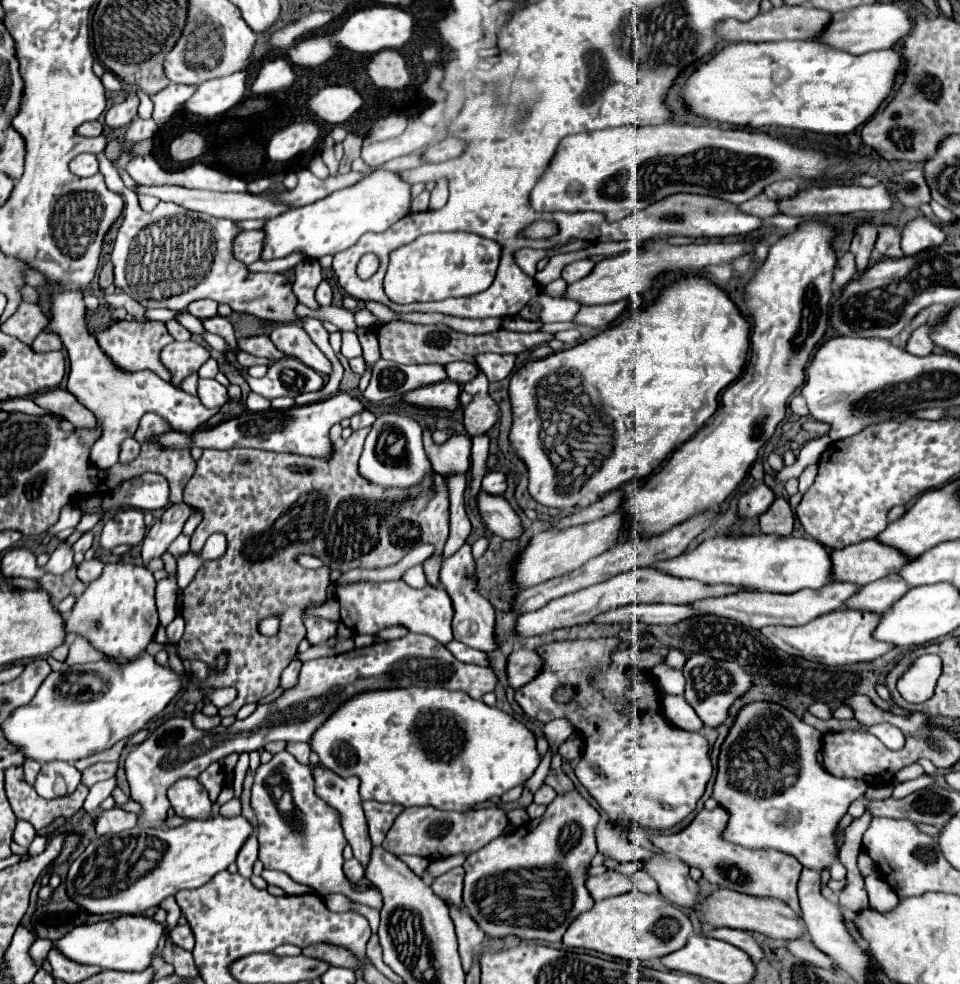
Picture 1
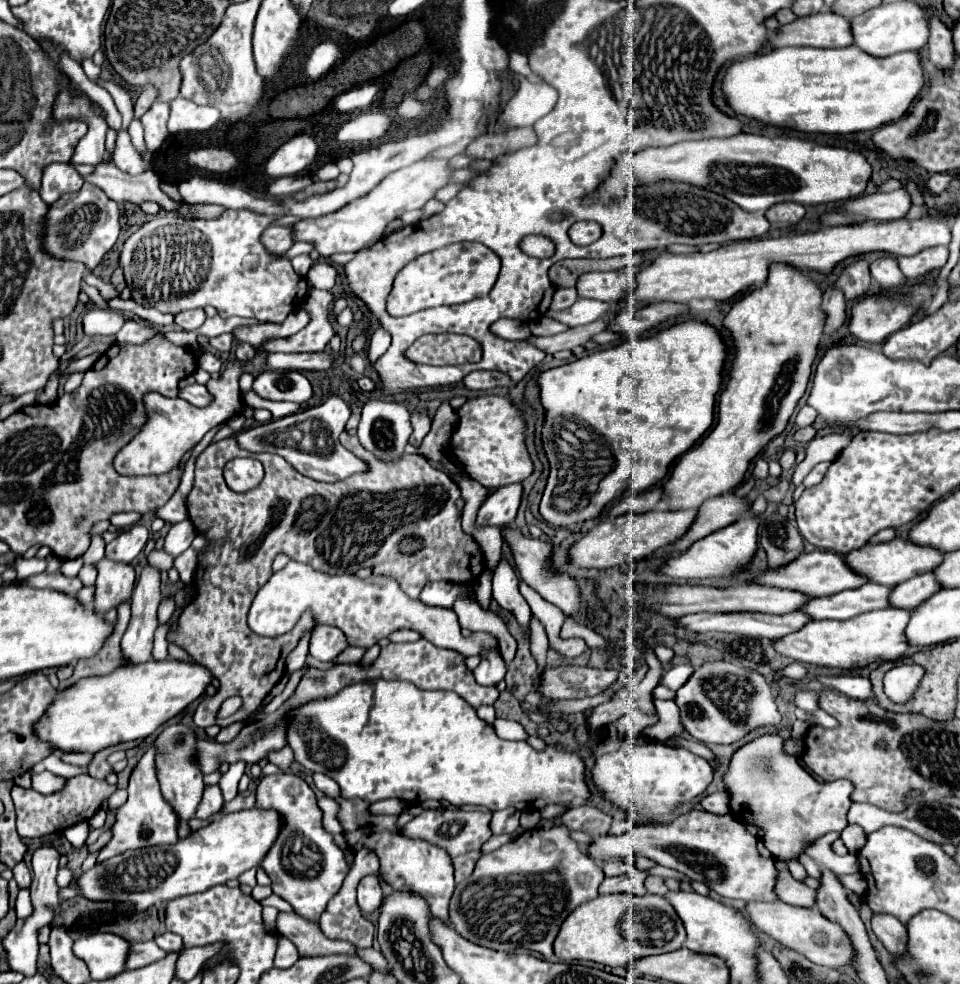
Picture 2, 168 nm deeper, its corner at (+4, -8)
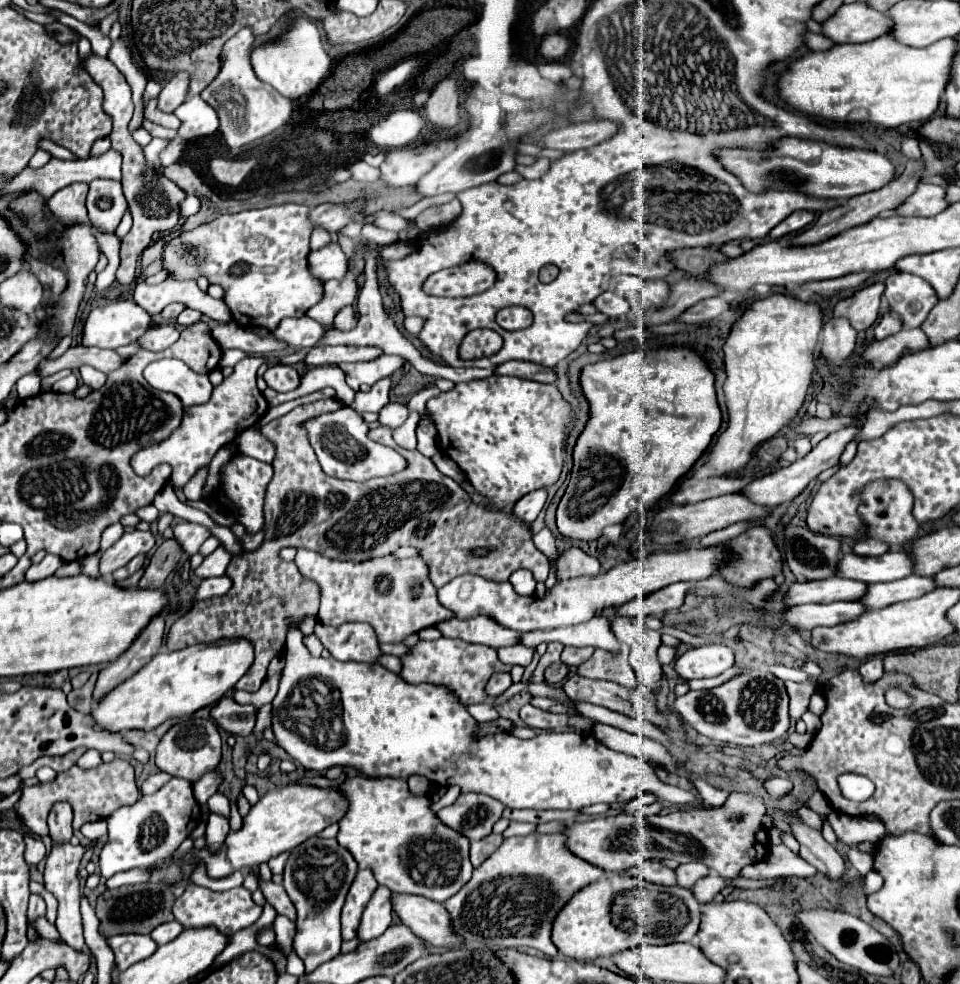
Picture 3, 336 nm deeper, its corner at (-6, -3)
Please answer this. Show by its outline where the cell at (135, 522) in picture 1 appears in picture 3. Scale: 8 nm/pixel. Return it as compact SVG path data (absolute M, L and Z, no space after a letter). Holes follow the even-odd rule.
M130 531L124 533L112 547L102 553L100 559L100 573L104 577L112 575L112 571L124 567L130 559L140 553L148 553L154 547L154 535L150 531Z

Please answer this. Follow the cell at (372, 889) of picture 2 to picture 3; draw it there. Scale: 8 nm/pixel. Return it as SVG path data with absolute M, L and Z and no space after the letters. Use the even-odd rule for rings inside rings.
M378 887L376 893L372 895L372 901L364 909L362 919L360 919L360 927L358 927L358 933L356 933L360 943L372 941L388 929L388 925L392 921L390 897L392 897L392 891L388 891L386 887Z

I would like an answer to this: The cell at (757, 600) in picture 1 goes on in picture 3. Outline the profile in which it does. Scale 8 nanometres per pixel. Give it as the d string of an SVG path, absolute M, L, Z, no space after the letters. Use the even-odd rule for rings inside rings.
M910 575L898 581L890 583L874 583L868 585L868 593L860 599L868 609L882 609L892 603L908 601L922 597L930 591L934 591L936 583L932 577L920 577L920 575Z

